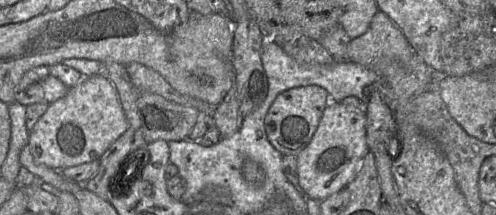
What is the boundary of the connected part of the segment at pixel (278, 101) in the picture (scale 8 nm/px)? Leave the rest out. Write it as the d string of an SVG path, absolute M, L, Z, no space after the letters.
M318 85L295 87L277 95L265 116L265 130L269 142L281 154L297 157L312 139L330 100L326 89Z

